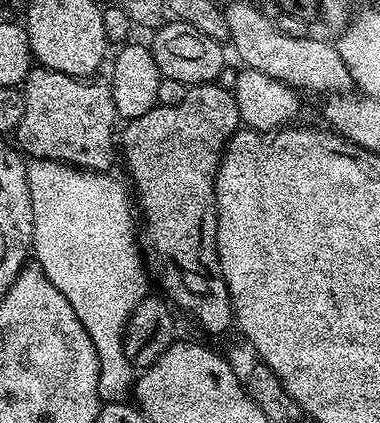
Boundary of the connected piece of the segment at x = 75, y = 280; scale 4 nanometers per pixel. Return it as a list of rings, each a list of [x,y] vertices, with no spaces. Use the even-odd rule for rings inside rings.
[[[31,159],[26,165],[26,177],[28,178],[28,194],[32,198],[32,226],[34,227],[34,242],[32,245],[33,259],[40,262],[48,282],[68,298],[72,305],[72,310],[76,310],[76,318],[80,318],[80,326],[88,330],[88,338],[92,338],[92,346],[96,348],[96,358],[98,359],[98,398],[102,404],[120,404],[129,401],[132,396],[132,389],[136,383],[136,368],[125,356],[124,342],[126,326],[130,316],[136,310],[140,301],[148,296],[146,290],[146,272],[142,269],[142,256],[138,253],[138,240],[134,237],[134,220],[130,217],[130,200],[126,197],[126,192],[122,189],[122,184],[118,180],[113,180],[106,172],[87,172],[80,168],[75,168],[73,164],[61,164],[55,160],[35,160]]]

